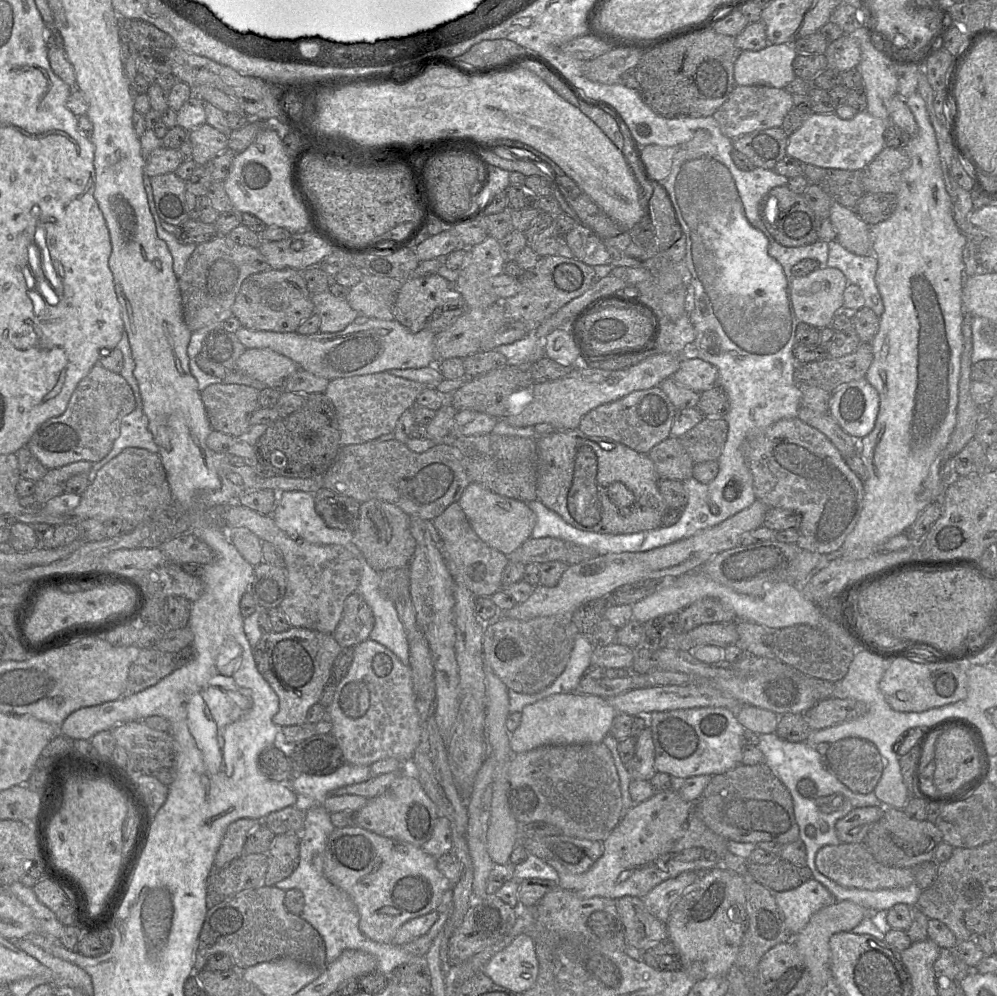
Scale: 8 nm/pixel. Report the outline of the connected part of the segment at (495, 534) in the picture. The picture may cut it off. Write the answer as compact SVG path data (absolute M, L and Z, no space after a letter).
M471 482L463 491L458 503L478 537L506 556L531 537L535 514L525 502L501 496L481 484Z

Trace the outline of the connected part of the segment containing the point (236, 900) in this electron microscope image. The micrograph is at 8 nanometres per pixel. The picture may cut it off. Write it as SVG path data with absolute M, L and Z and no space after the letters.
M263 885L209 908L198 937L194 973L205 969L208 959L214 954L229 956L239 971L279 958L290 958L323 969L327 962L322 937L307 921L289 912L284 901L283 889Z

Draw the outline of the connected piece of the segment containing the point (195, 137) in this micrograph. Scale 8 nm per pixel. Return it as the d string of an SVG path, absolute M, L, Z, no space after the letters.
M208 123L188 132L188 140L192 145L192 157L199 166L205 166L228 147L228 136Z

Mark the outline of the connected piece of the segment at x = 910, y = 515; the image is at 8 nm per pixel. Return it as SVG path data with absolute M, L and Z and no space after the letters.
M916 92L905 99L907 106L912 112L918 125L917 133L908 136L904 150L909 155L910 165L904 170L900 177L900 186L897 192L897 205L892 215L877 225L872 227L873 254L877 258L878 267L875 274L875 283L882 298L884 311L879 317L879 329L871 341L873 351L873 361L865 375L865 379L877 390L879 394L879 412L873 430L861 442L861 452L859 454L867 470L867 478L863 482L864 499L863 507L859 519L853 531L846 537L843 545L837 551L837 556L844 560L860 560L869 557L873 553L881 550L881 546L890 538L905 533L910 525L915 521L919 513L931 504L940 499L941 503L941 466L942 454L947 447L950 437L957 423L958 406L958 385L960 379L961 355L963 352L963 282L964 268L963 249L967 243L966 236L959 230L953 217L953 204L945 188L941 163L942 149L940 148L936 133L930 122L929 114L923 98Z

